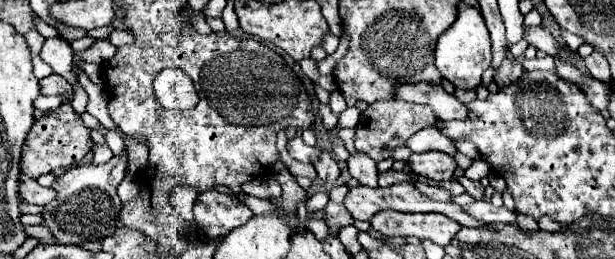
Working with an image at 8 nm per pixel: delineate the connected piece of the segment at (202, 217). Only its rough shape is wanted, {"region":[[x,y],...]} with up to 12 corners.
{"region":[[199,192],[193,216],[205,240],[243,226],[253,212],[241,200]]}

